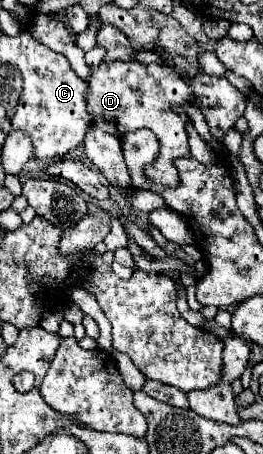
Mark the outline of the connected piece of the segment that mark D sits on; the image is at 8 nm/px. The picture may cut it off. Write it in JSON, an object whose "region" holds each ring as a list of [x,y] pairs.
{"region":[[[117,60],[117,62],[93,66],[87,104],[93,116],[93,124],[115,136],[121,136],[123,132],[137,128],[153,130],[161,142],[161,152],[157,156],[157,162],[145,168],[145,174],[157,184],[165,184],[165,186],[179,184],[177,180],[179,174],[177,168],[173,166],[173,160],[189,154],[187,134],[185,134],[187,114],[175,114],[171,110],[171,104],[193,104],[193,90],[183,82],[183,78],[177,72],[173,72],[169,66],[141,64],[137,60],[131,62]]]}

